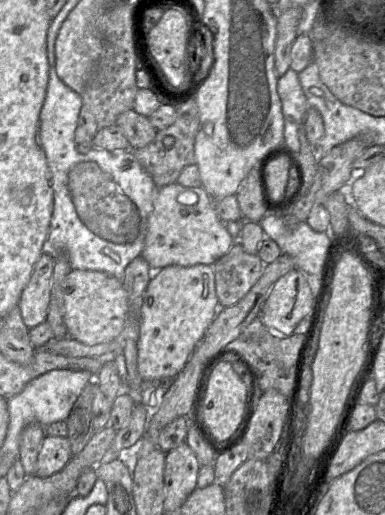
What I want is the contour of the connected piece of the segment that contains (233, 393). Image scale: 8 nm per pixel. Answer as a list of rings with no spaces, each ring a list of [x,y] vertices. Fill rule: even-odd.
[[[221,362],[208,380],[200,403],[200,422],[218,443],[233,436],[241,419],[245,399],[243,383],[226,362]]]

